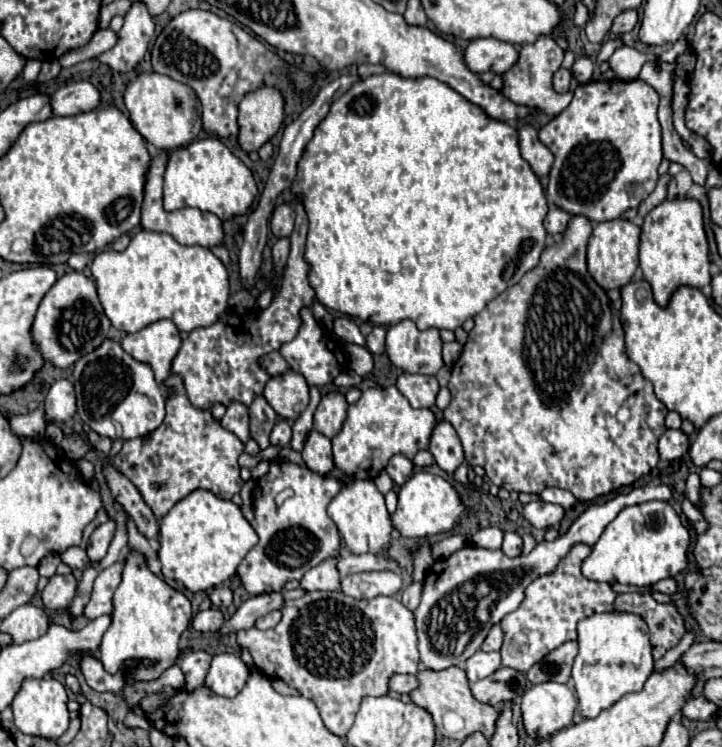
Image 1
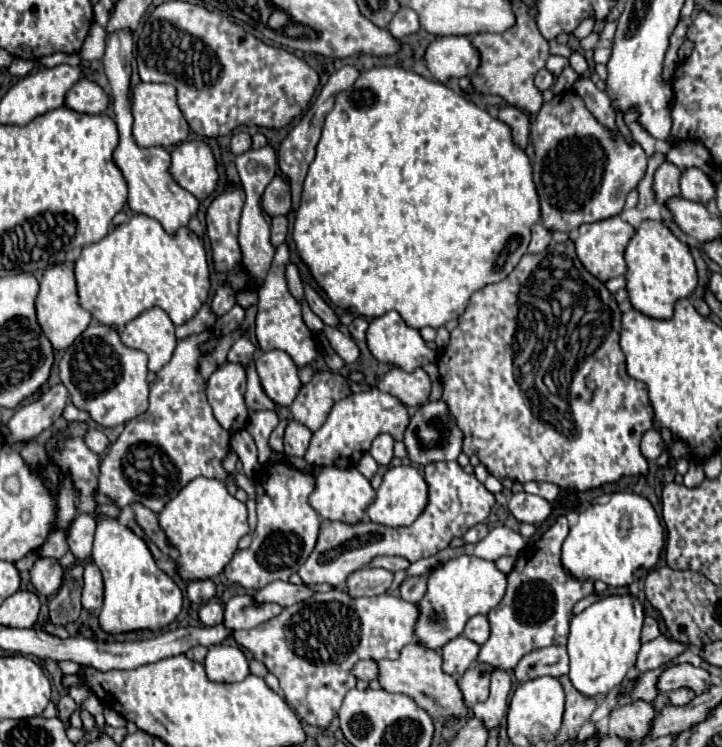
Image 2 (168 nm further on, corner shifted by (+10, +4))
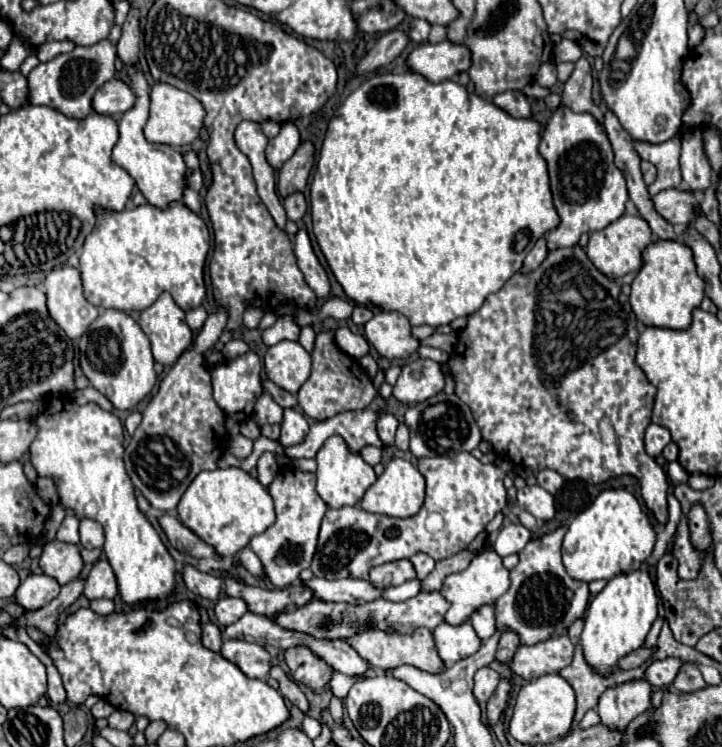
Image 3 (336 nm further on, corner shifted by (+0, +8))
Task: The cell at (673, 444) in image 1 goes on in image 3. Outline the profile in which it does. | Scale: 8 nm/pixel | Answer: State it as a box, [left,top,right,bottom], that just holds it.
[644,424,670,458]

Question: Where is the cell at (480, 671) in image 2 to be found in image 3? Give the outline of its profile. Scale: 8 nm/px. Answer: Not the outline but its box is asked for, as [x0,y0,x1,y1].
[474,668,500,704]

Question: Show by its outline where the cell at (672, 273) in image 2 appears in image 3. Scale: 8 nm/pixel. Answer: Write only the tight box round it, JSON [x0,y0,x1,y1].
[630,242,704,330]

